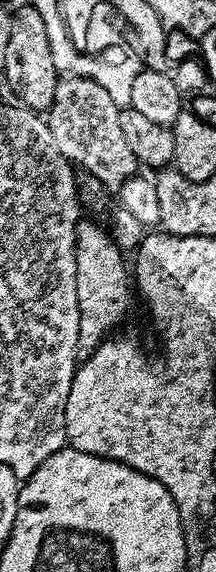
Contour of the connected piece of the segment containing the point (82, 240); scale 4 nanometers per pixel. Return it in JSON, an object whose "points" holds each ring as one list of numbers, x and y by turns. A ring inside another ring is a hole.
{"points":[[81,220,76,227,76,282,80,312,80,349,91,351,109,336,128,309,130,273,124,270,125,254,92,221]]}

